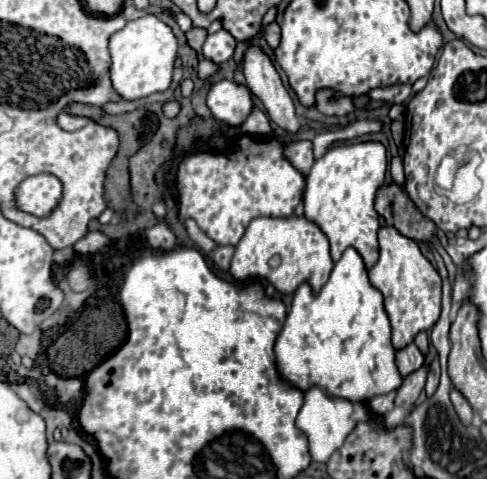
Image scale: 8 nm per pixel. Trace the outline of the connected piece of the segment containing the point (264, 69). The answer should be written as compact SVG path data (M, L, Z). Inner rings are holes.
M250 45L244 53L242 73L248 89L260 99L268 117L282 129L296 133L300 129L294 113L294 103L282 85L282 79L272 59L262 51L260 45Z

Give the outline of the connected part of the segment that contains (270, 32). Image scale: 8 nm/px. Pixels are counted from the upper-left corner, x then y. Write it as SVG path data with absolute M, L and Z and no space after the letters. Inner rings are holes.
M272 22L266 26L264 30L264 38L272 49L276 49L280 45L281 26L277 22Z

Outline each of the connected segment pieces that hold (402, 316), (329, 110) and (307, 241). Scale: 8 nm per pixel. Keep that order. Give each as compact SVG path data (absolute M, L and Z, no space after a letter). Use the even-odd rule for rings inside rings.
M384 225L378 231L380 259L368 271L370 281L384 295L384 307L392 323L392 345L404 349L420 331L430 331L440 319L442 311L442 277L438 269L422 255L420 245L404 237L396 227Z
M318 89L316 91L316 109L322 111L324 115L346 115L350 111L354 111L352 99L350 97L342 97L336 95L336 91L332 89Z
M304 215L290 217L256 217L246 227L244 237L234 247L230 273L238 281L268 279L280 293L294 293L300 283L308 281L318 293L328 281L334 261L330 257L330 245L324 231ZM273 255L280 255L275 258ZM280 259L281 261L275 261Z

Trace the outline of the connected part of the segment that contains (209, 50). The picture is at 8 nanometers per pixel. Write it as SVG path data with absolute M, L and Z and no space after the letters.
M220 29L220 31L210 33L206 37L204 47L202 47L202 55L206 59L210 59L212 63L224 63L232 57L234 47L236 47L236 39L226 29Z

